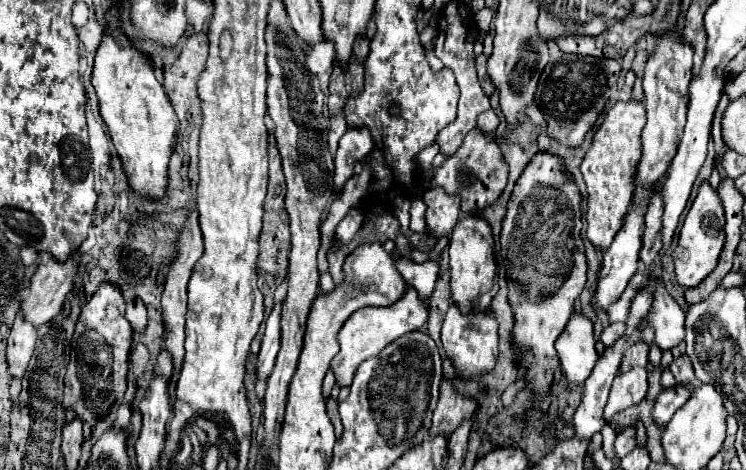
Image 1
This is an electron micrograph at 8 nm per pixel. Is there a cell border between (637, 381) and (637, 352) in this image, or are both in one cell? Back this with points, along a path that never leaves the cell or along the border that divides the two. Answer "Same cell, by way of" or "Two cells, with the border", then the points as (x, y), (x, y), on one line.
Two cells, with the border (619, 373), (632, 370), (636, 367), (646, 368)

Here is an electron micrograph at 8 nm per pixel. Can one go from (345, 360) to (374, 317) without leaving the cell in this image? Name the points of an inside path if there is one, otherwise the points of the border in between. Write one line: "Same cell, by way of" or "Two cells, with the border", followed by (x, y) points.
Same cell, by way of (365, 340)

